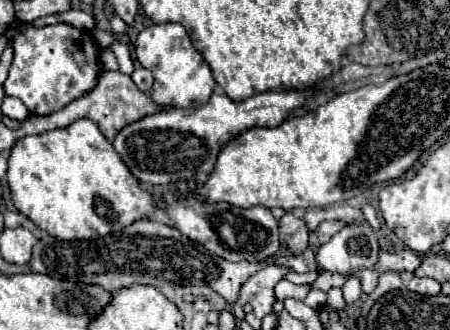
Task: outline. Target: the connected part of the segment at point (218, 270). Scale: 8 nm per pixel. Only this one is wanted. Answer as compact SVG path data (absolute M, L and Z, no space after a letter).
M134 222L120 234L108 234L98 240L82 240L82 242L62 242L52 236L42 236L32 250L32 260L28 262L32 272L42 272L58 280L72 280L84 284L98 284L110 292L120 288L130 288L132 284L152 284L154 288L162 286L180 286L180 284L194 284L194 286L210 286L218 292L226 302L234 304L240 296L240 288L248 276L254 276L260 268L268 264L280 264L290 268L298 274L316 270L316 254L312 248L306 248L300 254L280 254L274 258L266 258L262 262L230 262L220 260L220 256L212 256L202 244L196 244L182 236L176 228L158 224L158 222Z

